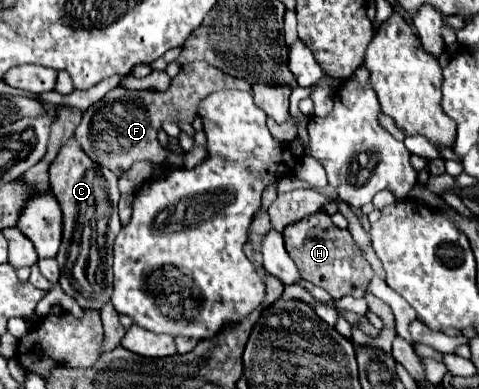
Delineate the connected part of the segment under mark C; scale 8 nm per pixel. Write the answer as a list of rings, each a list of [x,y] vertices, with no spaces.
[[[71,137],[57,153],[49,167],[49,183],[63,211],[63,243],[57,255],[61,265],[61,289],[81,307],[101,309],[111,299],[113,291],[113,241],[121,231],[117,203],[117,175],[83,153],[75,137]]]

